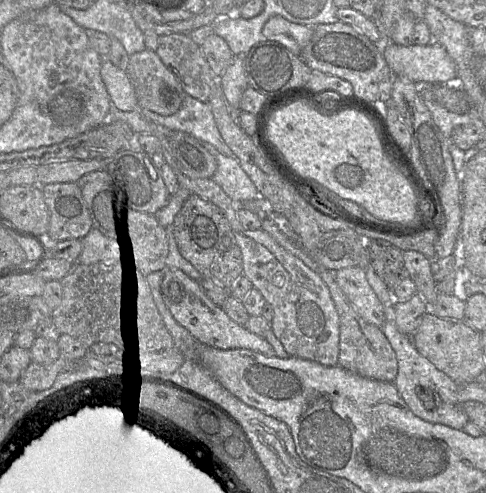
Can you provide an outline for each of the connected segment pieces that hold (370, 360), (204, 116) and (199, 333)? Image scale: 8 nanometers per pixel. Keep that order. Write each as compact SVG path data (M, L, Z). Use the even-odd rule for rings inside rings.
M323 269L318 275L329 288L339 317L338 365L365 378L393 383L397 375L397 359L394 350L382 331L382 327L368 323L358 314L339 288L330 270Z
M184 93L181 107L173 115L162 116L144 108L138 110L155 124L169 130L187 133L198 141L211 144L224 156L234 157L217 129L209 103L201 102Z
M167 268L162 272L160 293L173 318L183 326L200 344L219 349L244 348L260 352L266 356L276 356L271 344L245 326L233 321L222 309L215 305L203 292L200 284L178 268Z

